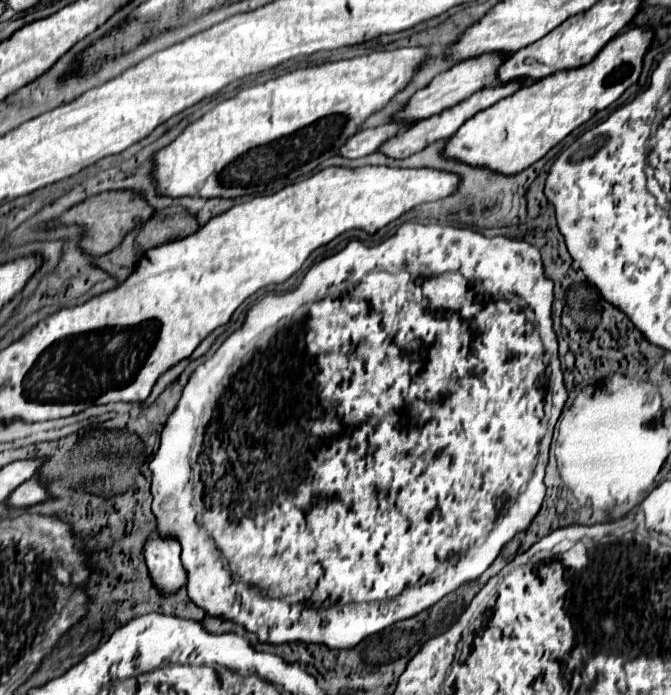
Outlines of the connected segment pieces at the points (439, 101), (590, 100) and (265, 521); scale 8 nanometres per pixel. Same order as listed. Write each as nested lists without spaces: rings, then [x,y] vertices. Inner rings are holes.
[[[486,52],[482,56],[476,56],[476,58],[470,58],[470,60],[464,60],[464,62],[458,62],[454,68],[450,68],[448,72],[442,72],[438,74],[426,88],[418,90],[408,106],[398,114],[398,118],[418,118],[418,120],[424,120],[432,114],[438,114],[440,110],[444,108],[450,108],[462,100],[466,100],[468,96],[472,96],[474,92],[486,88],[486,86],[494,86],[498,82],[498,70],[500,70],[500,64],[504,62],[506,54],[498,54],[498,52]]]
[[[630,26],[618,34],[600,54],[582,68],[562,70],[548,78],[524,84],[516,94],[480,110],[448,140],[444,154],[460,158],[474,166],[488,166],[502,174],[516,174],[532,166],[550,148],[562,142],[574,128],[588,122],[596,112],[618,100],[632,84],[638,82],[644,66],[644,56],[654,40],[654,30],[648,26]]]
[[[406,222],[406,224],[402,224],[398,228],[398,232],[394,236],[390,236],[388,240],[384,240],[384,242],[380,242],[376,246],[364,246],[362,242],[350,242],[342,252],[314,264],[296,290],[292,290],[288,294],[280,294],[280,296],[266,296],[258,304],[254,304],[250,308],[250,312],[246,314],[240,328],[234,330],[222,342],[222,346],[214,352],[214,356],[210,360],[206,360],[204,364],[200,364],[192,372],[188,384],[184,386],[184,392],[182,392],[182,398],[180,398],[178,406],[174,408],[174,412],[166,420],[166,426],[164,426],[162,438],[160,438],[160,448],[158,448],[158,452],[154,454],[154,458],[150,462],[152,496],[154,496],[152,512],[154,512],[156,520],[158,520],[160,532],[176,534],[178,540],[180,540],[182,566],[184,566],[184,570],[188,574],[186,588],[188,588],[188,596],[192,598],[192,602],[196,602],[200,608],[204,608],[212,616],[222,616],[222,618],[234,620],[238,624],[244,624],[246,630],[254,632],[260,642],[268,642],[268,644],[306,642],[306,644],[326,644],[328,648],[350,648],[350,646],[356,646],[366,636],[372,636],[372,634],[392,626],[398,620],[406,620],[410,616],[416,616],[424,608],[436,604],[446,594],[454,592],[460,584],[480,578],[482,572],[500,554],[502,546],[506,542],[510,542],[518,530],[526,530],[530,526],[530,522],[536,518],[536,514],[538,514],[538,510],[542,506],[542,500],[544,500],[544,492],[546,492],[546,488],[544,488],[544,470],[546,470],[546,464],[548,464],[554,427],[566,402],[566,387],[565,383],[562,382],[557,336],[552,330],[552,316],[550,316],[552,300],[554,300],[554,284],[544,276],[540,252],[538,252],[536,246],[532,246],[528,242],[522,242],[522,240],[512,240],[512,238],[506,238],[506,236],[486,238],[486,236],[482,236],[482,234],[478,234],[474,230],[466,230],[466,228]],[[238,350],[246,352],[244,358],[238,358]],[[538,438],[540,438],[540,444],[538,444],[538,454],[536,454],[538,464],[536,464],[534,458],[530,462],[530,442],[534,442],[534,446],[536,446]]]

